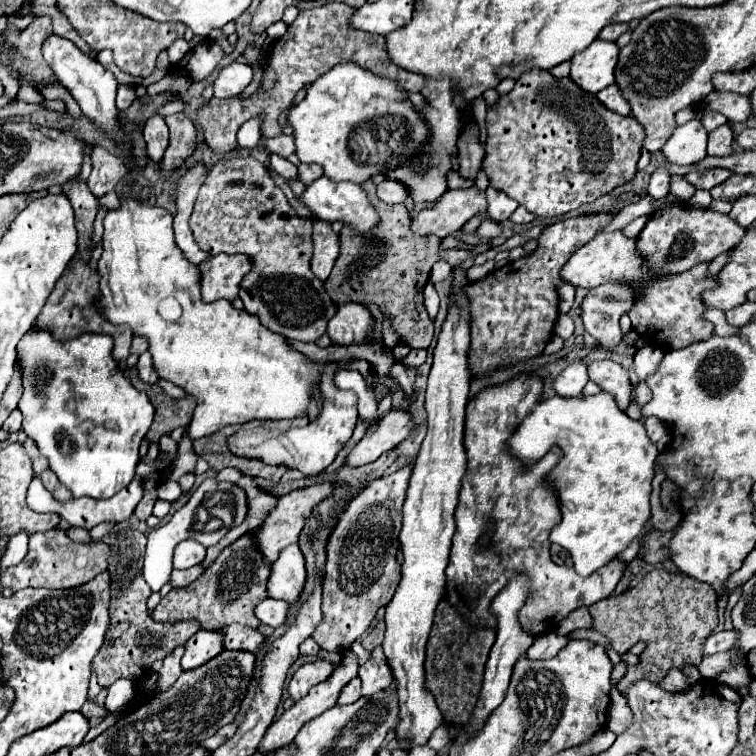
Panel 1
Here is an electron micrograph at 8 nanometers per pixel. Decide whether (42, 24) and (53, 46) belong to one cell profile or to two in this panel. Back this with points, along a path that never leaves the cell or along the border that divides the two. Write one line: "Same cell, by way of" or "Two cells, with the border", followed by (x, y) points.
Two cells, with the border (53, 32), (45, 38), (42, 55), (44, 61), (54, 72), (57, 80)

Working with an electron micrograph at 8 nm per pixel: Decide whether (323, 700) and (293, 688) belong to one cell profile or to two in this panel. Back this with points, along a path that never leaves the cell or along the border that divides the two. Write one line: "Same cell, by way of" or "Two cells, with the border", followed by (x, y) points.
Two cells, with the border (296, 702), (308, 695), (312, 687), (325, 681), (332, 674), (335, 666)

